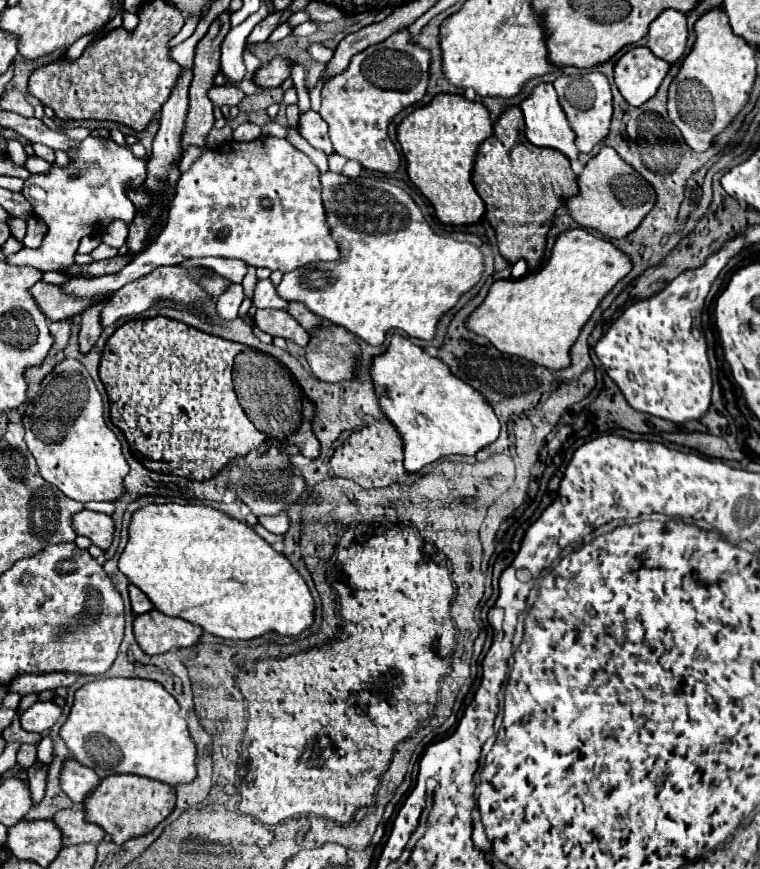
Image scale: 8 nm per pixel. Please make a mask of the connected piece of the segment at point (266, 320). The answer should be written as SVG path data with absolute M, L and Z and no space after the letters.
M257 309L255 325L271 337L291 339L301 347L309 343L309 333L283 309Z

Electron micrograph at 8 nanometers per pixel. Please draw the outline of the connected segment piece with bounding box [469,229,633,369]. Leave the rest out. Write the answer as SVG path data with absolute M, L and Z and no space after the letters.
M571 229L557 237L551 259L543 269L539 269L537 273L529 273L517 281L493 283L481 307L469 315L469 329L473 329L473 333L477 335L487 337L501 353L525 357L549 369L565 369L571 365L569 351L571 345L577 341L581 327L589 321L603 297L611 293L611 289L631 271L631 267L633 265L629 255L617 249L609 239L591 235L585 229Z

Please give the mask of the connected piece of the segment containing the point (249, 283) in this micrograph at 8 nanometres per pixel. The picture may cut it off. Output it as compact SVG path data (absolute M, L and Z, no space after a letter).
M248 265L247 275L243 279L243 293L245 293L245 299L251 299L253 297L253 289L255 289L255 281L257 281L256 268Z

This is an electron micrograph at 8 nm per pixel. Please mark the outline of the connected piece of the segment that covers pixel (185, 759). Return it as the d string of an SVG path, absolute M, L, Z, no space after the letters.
M97 679L83 685L75 693L75 703L67 723L61 727L61 737L75 753L75 759L93 769L101 779L109 775L141 775L169 785L181 785L197 777L197 747L189 737L187 721L179 715L179 703L161 685L149 679Z

